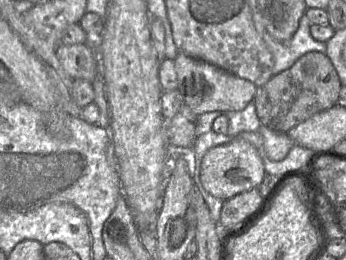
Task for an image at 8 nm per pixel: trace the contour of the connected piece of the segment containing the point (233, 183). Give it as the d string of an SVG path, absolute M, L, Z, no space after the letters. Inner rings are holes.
M240 135L230 142L209 149L202 158L200 180L213 196L222 200L259 188L265 176L265 168L256 147Z

